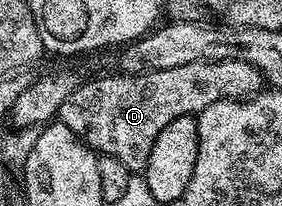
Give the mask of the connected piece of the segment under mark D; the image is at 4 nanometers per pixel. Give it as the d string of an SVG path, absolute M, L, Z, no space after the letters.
M199 59L190 65L178 65L175 69L158 69L147 71L141 75L104 75L101 79L85 78L66 101L60 106L59 122L67 125L91 150L100 155L118 157L122 165L126 165L133 173L143 172L146 161L150 157L150 149L154 149L154 141L158 141L158 133L183 115L200 114L206 105L214 105L214 101L223 99L247 99L261 90L262 76L254 65L246 61L231 59L230 61L206 61Z

